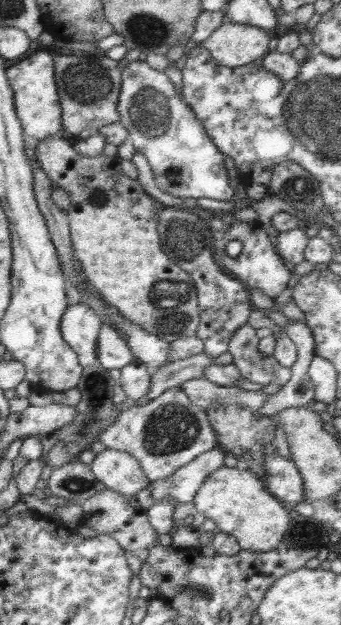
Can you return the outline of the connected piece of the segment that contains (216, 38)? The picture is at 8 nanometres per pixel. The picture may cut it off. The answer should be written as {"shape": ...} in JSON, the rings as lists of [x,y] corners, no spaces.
{"shape":[[[224,21],[214,33],[199,42],[218,65],[240,67],[269,53],[271,33],[252,25]]]}

